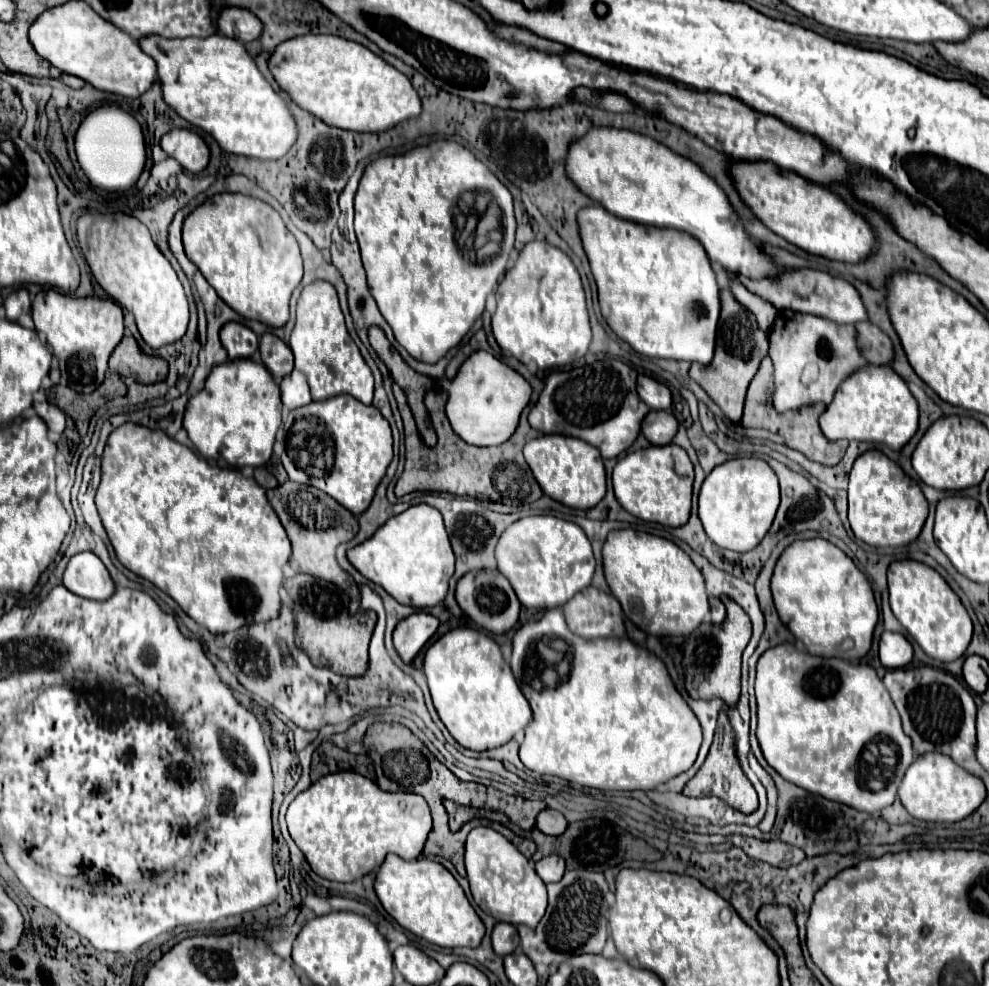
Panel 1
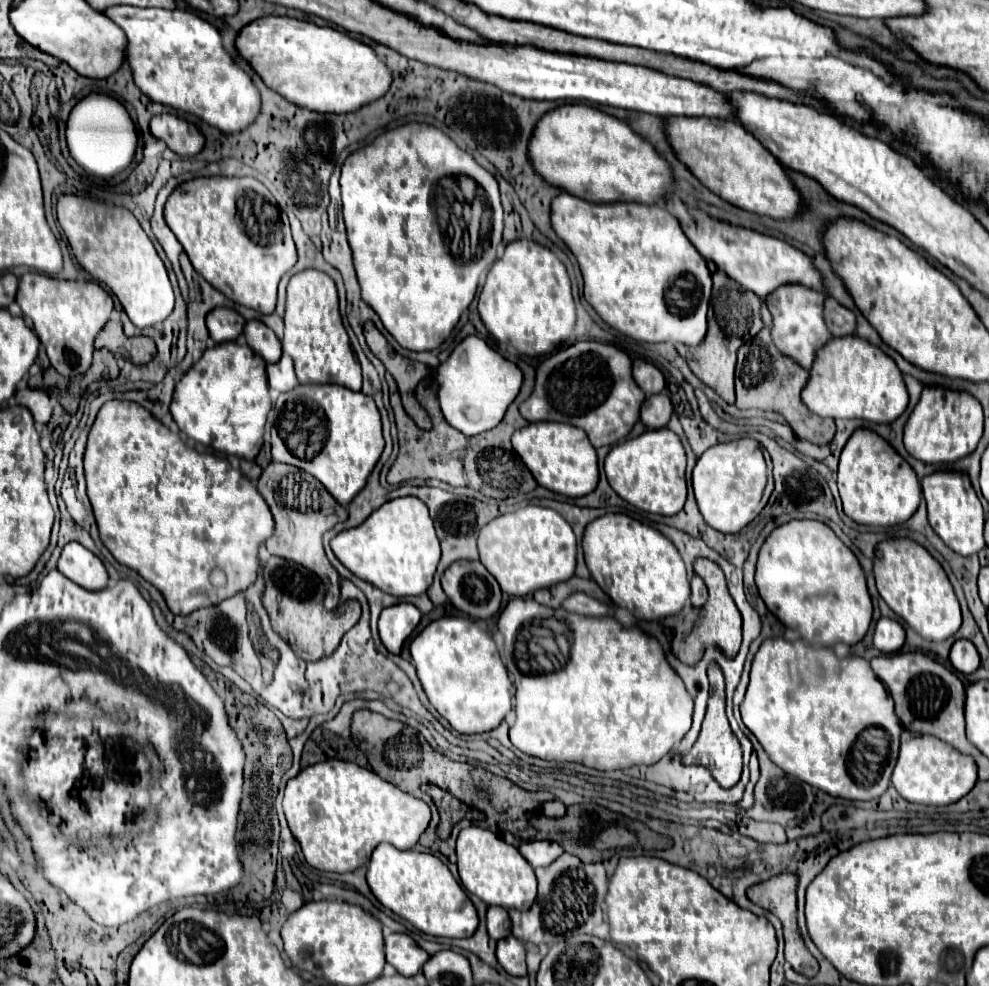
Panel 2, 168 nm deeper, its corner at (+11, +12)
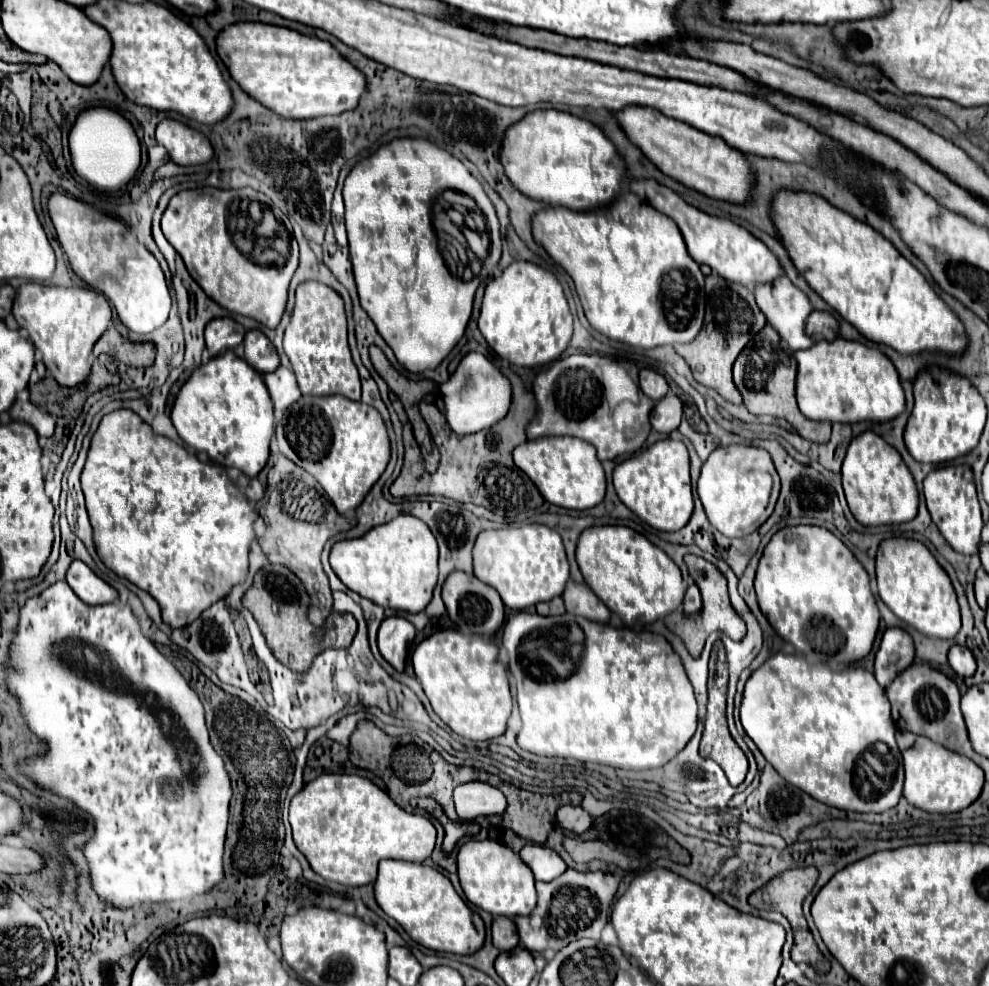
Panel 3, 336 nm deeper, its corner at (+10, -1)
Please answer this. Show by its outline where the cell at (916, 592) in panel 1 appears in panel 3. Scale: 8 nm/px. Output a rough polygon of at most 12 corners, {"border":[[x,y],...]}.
{"border":[[913,539],[877,551],[881,601],[935,639],[961,629],[955,589]]}

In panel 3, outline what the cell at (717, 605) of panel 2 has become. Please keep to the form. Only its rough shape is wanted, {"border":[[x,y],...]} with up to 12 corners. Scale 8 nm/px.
{"border":[[687,555],[703,609],[669,625],[693,659],[713,631],[733,641],[745,623],[727,595],[727,579],[703,557]]}

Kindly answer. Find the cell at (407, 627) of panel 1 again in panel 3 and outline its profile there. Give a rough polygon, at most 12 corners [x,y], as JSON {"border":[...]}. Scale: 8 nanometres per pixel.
{"border":[[403,617],[379,627],[379,651],[403,671],[415,627]]}

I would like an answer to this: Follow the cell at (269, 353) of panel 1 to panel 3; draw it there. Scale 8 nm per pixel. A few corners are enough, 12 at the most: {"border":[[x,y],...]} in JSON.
{"border":[[259,329],[247,331],[245,361],[265,375],[279,367],[275,345]]}

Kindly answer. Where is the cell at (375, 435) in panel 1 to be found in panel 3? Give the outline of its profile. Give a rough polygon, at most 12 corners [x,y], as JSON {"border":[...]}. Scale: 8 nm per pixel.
{"border":[[303,395],[283,457],[351,513],[391,455],[379,411]]}

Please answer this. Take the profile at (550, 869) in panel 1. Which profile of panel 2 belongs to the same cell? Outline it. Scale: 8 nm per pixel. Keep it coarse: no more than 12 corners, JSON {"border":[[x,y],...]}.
{"border":[[550,840],[520,844],[520,854],[534,866],[550,866],[564,848]]}

